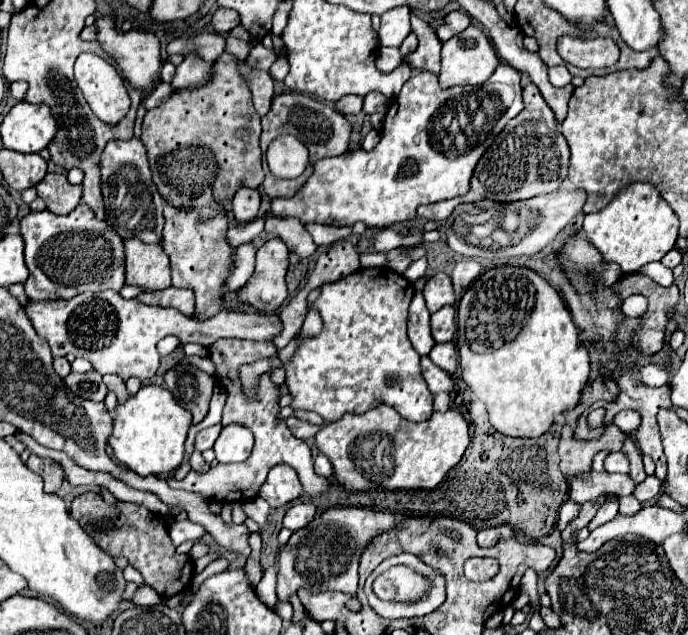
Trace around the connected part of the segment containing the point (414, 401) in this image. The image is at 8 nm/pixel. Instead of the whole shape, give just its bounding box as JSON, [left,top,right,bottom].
[241,267,433,423]

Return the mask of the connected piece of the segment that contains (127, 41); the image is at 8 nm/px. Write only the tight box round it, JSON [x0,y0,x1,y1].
[95,15,161,91]

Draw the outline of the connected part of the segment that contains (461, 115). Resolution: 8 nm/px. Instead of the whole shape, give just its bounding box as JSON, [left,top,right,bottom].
[271,63,523,227]

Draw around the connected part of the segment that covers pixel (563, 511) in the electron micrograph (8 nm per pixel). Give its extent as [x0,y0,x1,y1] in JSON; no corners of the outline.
[556,501,579,532]

